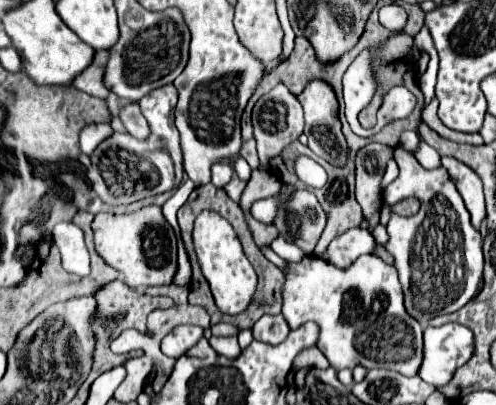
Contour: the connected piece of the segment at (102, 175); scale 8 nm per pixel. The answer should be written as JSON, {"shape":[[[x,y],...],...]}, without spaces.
{"shape":[[[173,84],[153,90],[145,98],[141,98],[143,116],[147,118],[147,122],[151,126],[151,136],[147,140],[137,140],[133,136],[125,136],[125,134],[115,132],[111,138],[101,142],[101,146],[91,154],[91,168],[89,168],[87,176],[91,180],[93,190],[97,192],[97,196],[107,206],[129,206],[129,204],[133,204],[137,200],[157,196],[157,194],[163,194],[163,192],[171,192],[181,184],[181,178],[183,178],[183,154],[181,154],[179,134],[177,134],[175,116],[173,116],[175,104],[177,104],[177,90],[175,90]]]}

